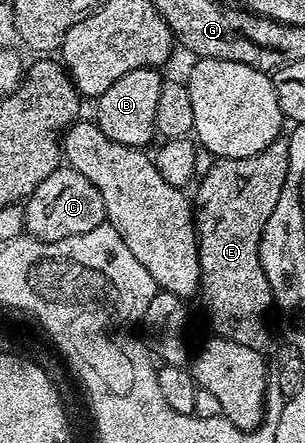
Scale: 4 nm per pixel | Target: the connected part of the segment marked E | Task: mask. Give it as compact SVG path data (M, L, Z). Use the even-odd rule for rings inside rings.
M278 139L271 142L266 149L243 159L222 157L214 160L213 166L196 182L197 201L195 197L195 224L197 226L197 254L201 268L201 287L199 301L205 304L205 313L209 316L212 332L228 341L243 343L252 349L264 350L269 341L269 329L265 326L264 317L269 309L274 308L271 283L263 275L263 265L259 263L259 239L263 227L267 227L279 191L287 179L288 140Z

